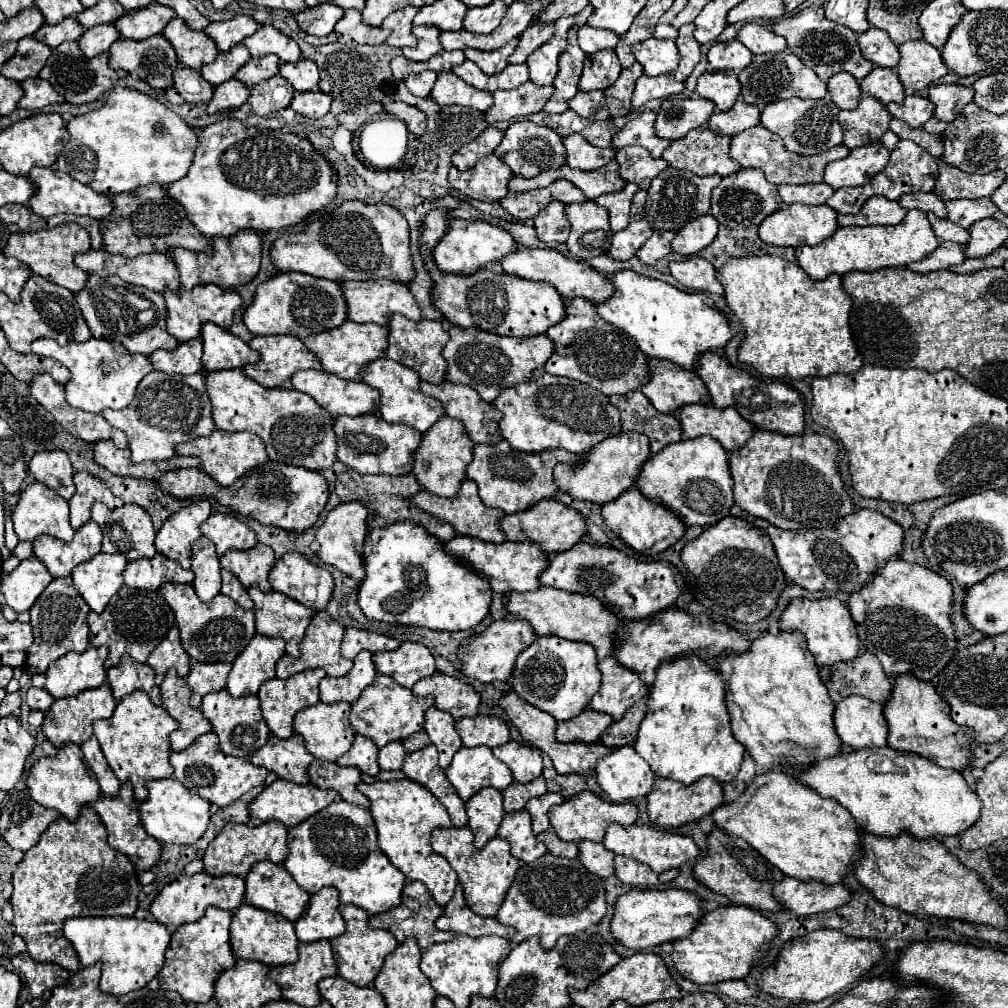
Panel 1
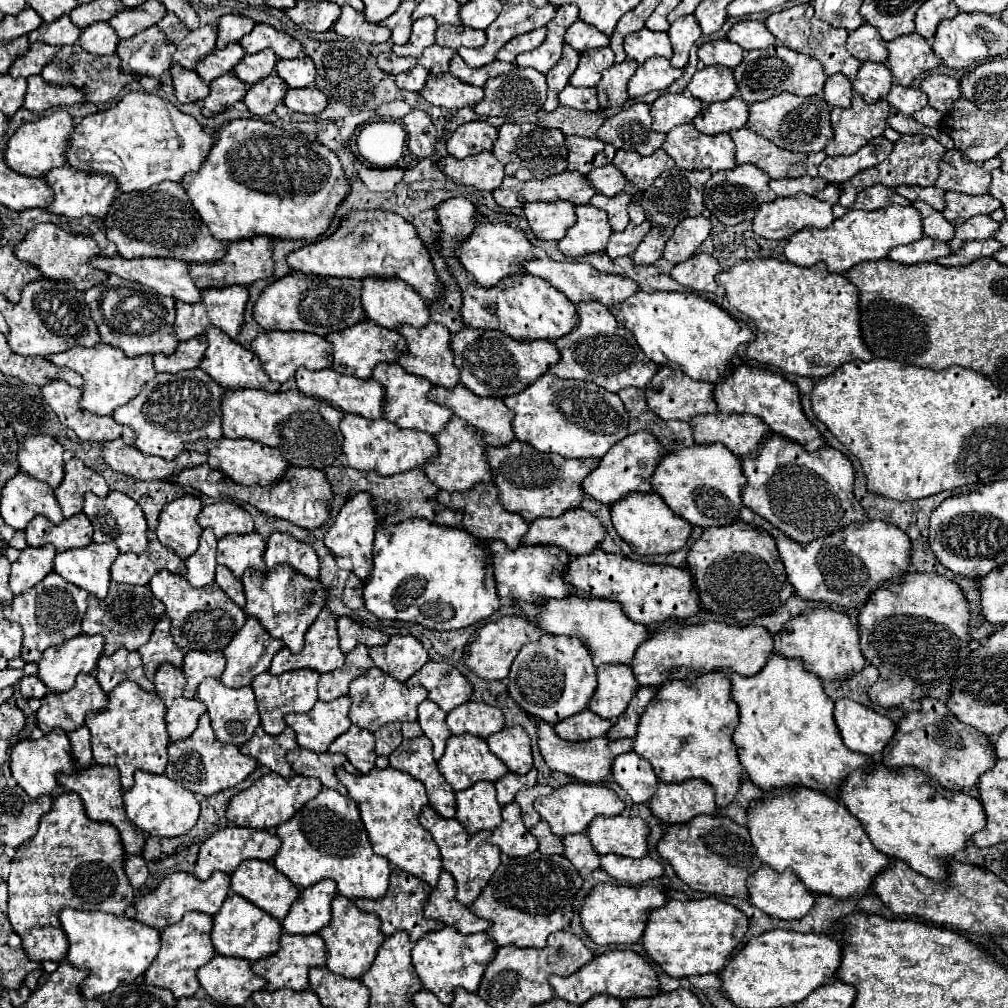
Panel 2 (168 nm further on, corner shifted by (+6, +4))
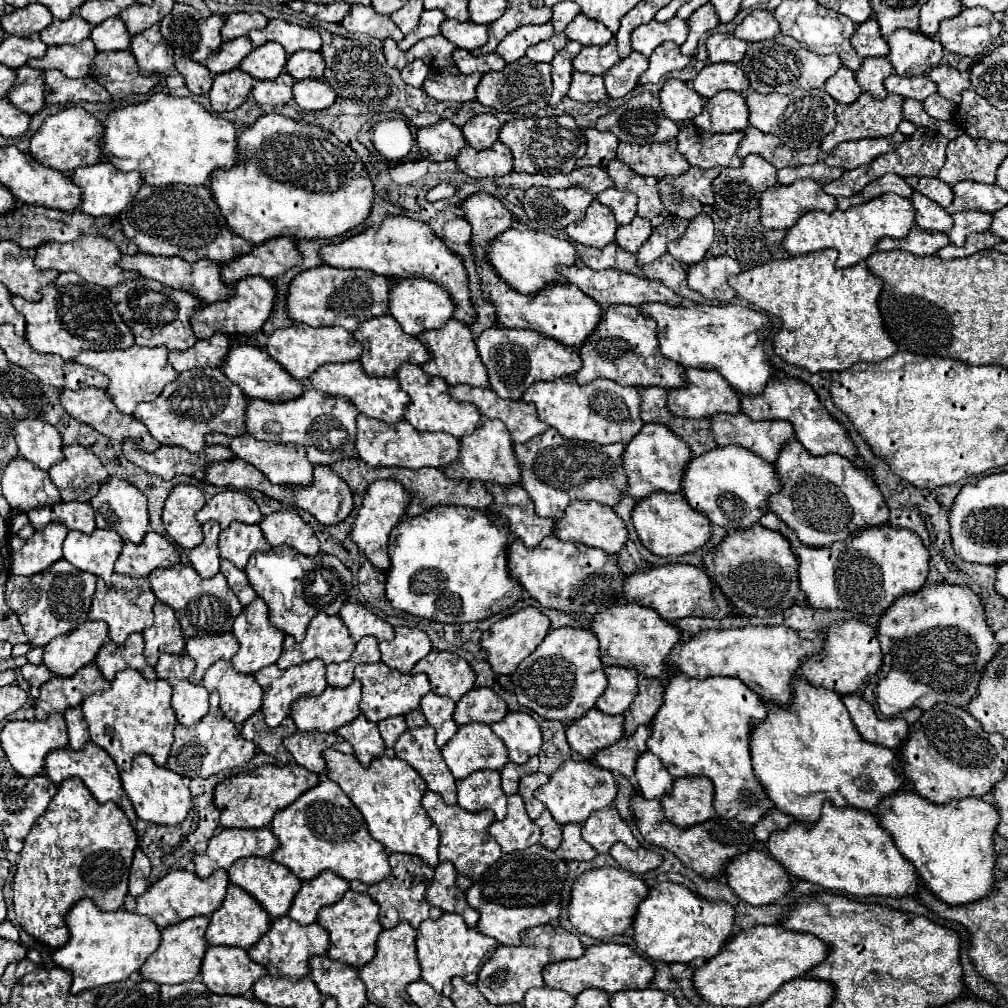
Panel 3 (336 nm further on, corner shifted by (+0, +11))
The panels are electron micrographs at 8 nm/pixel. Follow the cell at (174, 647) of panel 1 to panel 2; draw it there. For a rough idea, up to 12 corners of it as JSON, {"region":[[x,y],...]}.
{"region":[[165,615],[139,653],[145,675],[157,667],[183,665],[183,651],[175,645]]}

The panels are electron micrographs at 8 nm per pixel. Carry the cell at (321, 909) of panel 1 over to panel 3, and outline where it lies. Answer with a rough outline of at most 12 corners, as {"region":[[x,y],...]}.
{"region":[[325,870],[303,882],[287,912],[299,924],[317,920],[349,882]]}

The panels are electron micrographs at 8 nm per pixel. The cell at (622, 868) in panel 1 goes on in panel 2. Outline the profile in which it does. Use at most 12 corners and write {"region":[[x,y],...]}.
{"region":[[609,853],[601,867],[615,881],[641,885],[663,875],[651,857]]}

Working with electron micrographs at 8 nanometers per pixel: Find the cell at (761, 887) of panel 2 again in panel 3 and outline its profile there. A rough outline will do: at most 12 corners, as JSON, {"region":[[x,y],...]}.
{"region":[[743,852],[725,866],[727,884],[763,906],[791,890],[769,854]]}

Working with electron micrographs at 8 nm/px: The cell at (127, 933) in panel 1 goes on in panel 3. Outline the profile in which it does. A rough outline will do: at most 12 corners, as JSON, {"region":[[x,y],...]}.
{"region":[[89,898],[69,910],[53,952],[71,994],[129,978],[159,928]]}

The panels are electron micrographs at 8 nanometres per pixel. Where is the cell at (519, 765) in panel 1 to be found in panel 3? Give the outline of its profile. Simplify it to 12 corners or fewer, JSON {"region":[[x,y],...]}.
{"region":[[527,712],[491,724],[511,762],[539,754],[541,730]]}

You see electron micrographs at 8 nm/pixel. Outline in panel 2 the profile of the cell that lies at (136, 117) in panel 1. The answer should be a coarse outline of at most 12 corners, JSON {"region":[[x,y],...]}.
{"region":[[143,91],[73,125],[67,165],[119,191],[181,181],[213,137]]}

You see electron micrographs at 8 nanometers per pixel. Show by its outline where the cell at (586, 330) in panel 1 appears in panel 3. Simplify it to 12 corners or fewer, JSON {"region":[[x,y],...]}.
{"region":[[635,306],[603,312],[579,350],[579,384],[685,388]]}

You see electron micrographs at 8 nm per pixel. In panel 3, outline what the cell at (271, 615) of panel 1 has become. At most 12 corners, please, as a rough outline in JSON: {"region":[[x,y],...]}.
{"region":[[287,546],[245,572],[269,622],[297,642],[315,614],[349,600],[337,556]]}

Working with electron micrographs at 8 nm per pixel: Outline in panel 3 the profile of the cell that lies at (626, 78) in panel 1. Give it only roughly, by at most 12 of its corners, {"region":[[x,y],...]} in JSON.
{"region":[[631,52],[605,72],[611,98],[623,98],[647,70],[647,58]]}

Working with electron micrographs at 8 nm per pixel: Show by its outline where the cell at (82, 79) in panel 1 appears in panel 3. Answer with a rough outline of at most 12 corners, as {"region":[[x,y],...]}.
{"region":[[129,50],[103,52],[91,72],[115,100],[147,94],[159,74],[141,76]]}

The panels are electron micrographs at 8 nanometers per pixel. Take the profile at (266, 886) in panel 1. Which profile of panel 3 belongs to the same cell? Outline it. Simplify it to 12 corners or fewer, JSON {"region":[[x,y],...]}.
{"region":[[243,858],[227,874],[271,918],[285,916],[301,880],[271,858]]}

